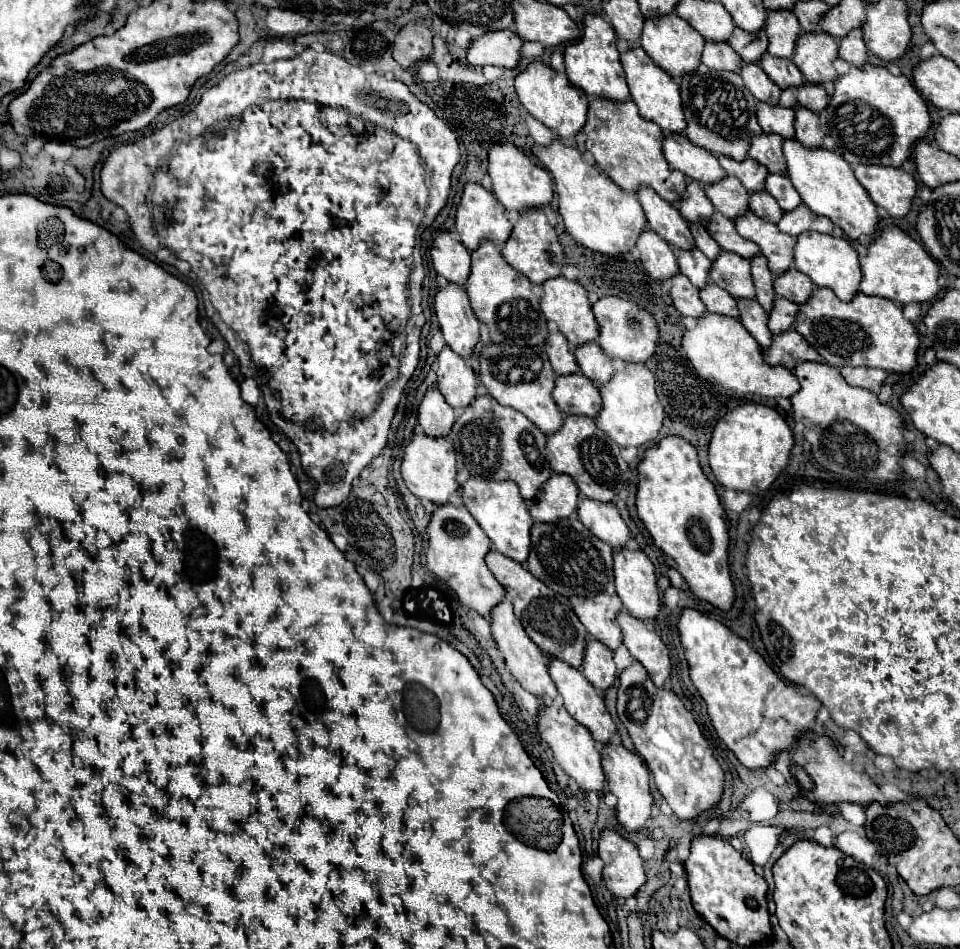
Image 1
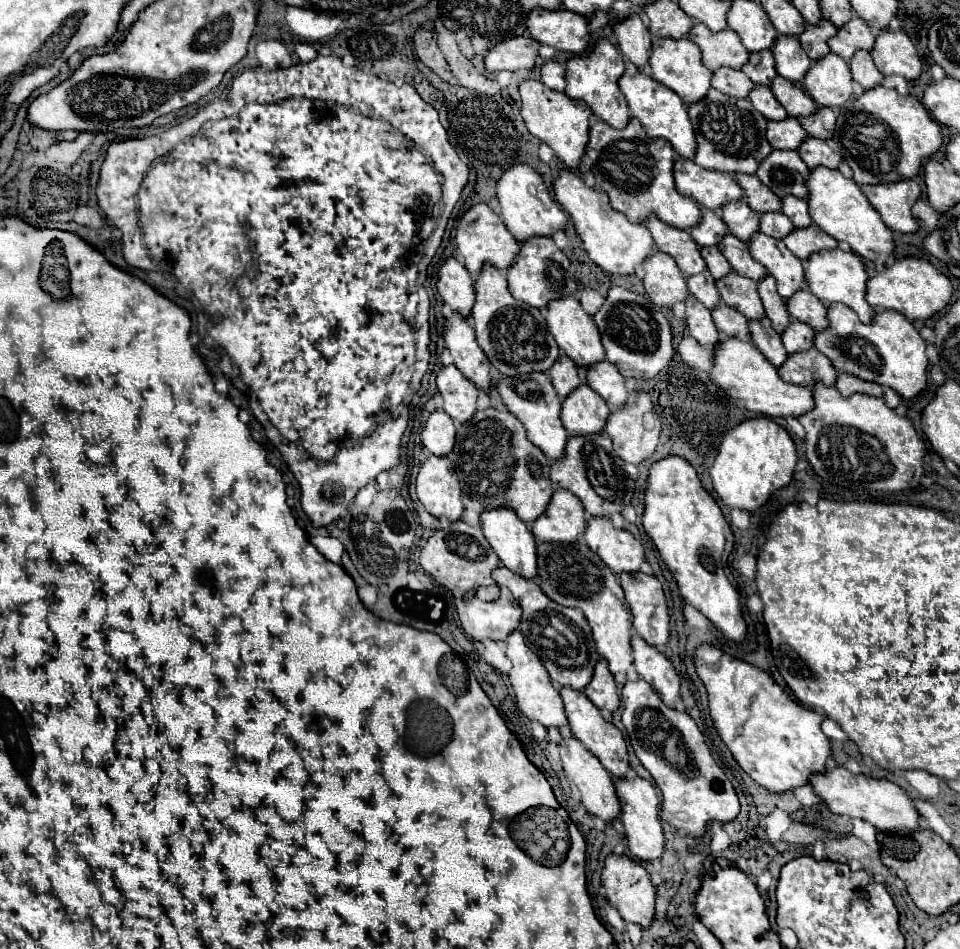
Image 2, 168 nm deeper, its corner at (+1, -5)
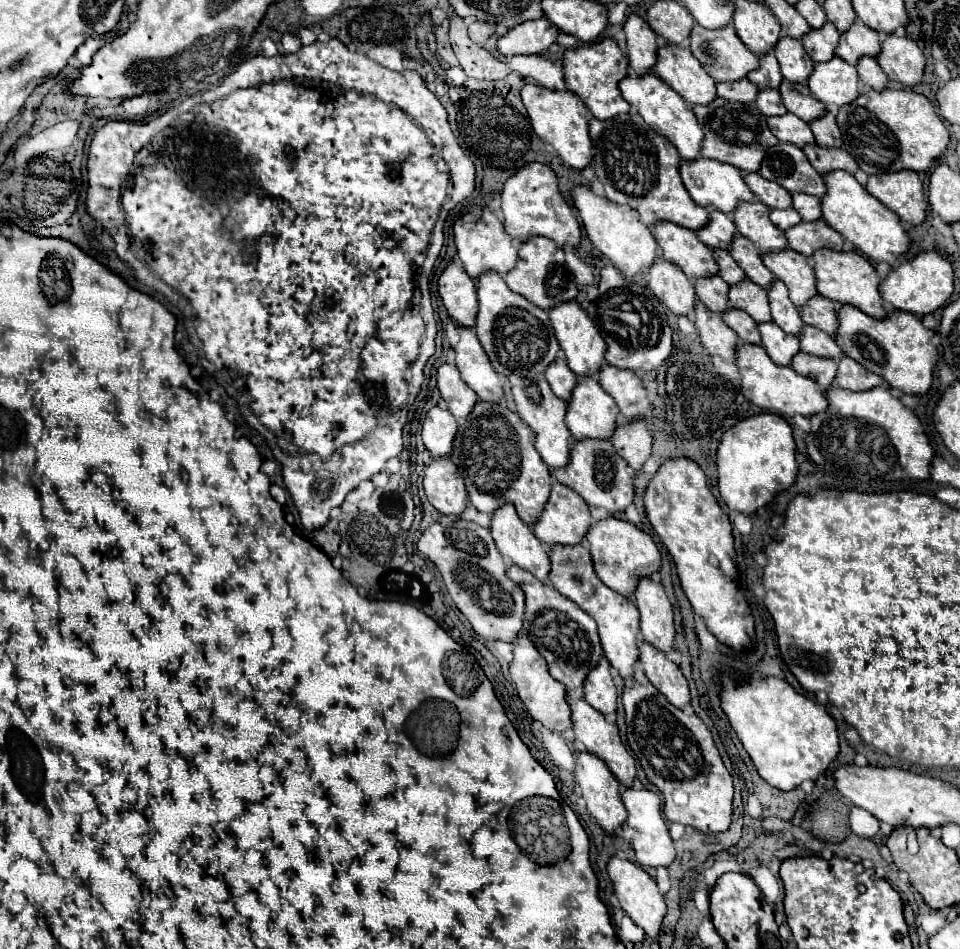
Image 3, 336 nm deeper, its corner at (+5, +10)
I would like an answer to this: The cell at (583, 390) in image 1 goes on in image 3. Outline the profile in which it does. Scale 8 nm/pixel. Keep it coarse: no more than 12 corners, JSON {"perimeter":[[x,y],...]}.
{"perimeter":[[577,378],[565,424],[575,440],[611,438],[619,408]]}

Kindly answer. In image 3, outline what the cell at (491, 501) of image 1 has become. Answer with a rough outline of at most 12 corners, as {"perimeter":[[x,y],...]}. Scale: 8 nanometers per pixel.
{"perimeter":[[513,504],[491,516],[491,536],[507,562],[541,582],[549,554]]}

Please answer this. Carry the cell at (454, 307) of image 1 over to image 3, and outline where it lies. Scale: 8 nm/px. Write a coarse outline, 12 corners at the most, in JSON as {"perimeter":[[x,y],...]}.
{"perimeter":[[457,326],[455,364],[479,400],[499,402],[501,376],[473,328]]}

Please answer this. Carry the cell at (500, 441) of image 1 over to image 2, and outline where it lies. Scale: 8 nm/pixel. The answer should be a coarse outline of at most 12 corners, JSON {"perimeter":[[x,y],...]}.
{"perimeter":[[477,411],[449,459],[483,509],[531,525],[551,461],[509,411]]}

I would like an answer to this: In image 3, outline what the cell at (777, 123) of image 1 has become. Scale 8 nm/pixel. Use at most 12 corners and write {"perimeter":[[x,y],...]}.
{"perimeter":[[791,112],[767,118],[781,142],[799,148],[813,140],[809,124]]}

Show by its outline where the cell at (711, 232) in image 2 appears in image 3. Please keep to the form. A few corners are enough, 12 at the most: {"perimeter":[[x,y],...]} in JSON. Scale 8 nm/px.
{"perimeter":[[711,210],[697,238],[709,248],[729,250],[735,224],[725,212]]}

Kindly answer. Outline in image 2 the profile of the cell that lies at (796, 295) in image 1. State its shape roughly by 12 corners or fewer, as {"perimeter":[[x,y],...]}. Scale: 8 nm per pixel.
{"perimeter":[[809,291],[787,301],[793,319],[817,333],[829,327],[827,307]]}

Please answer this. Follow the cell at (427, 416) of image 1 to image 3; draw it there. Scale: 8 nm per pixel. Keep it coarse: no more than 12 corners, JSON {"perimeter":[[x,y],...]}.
{"perimeter":[[435,406],[421,438],[433,456],[451,452],[457,420]]}

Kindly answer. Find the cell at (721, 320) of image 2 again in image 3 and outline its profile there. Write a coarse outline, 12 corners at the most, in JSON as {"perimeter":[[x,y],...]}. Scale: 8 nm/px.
{"perimeter":[[737,308],[721,314],[743,342],[761,344],[755,320]]}

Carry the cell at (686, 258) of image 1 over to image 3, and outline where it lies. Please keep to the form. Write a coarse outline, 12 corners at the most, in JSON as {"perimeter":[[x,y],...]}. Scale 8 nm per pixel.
{"perimeter":[[721,276],[693,280],[697,298],[713,312],[725,312],[729,286]]}

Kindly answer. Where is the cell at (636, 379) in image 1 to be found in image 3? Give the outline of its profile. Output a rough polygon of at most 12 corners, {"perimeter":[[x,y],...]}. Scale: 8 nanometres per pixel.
{"perimeter":[[645,418],[619,422],[611,438],[617,454],[641,470],[653,436]]}

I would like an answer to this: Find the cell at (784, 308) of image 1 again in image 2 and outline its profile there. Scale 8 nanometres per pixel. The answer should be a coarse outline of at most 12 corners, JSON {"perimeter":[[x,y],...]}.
{"perimeter":[[791,321],[783,337],[787,353],[813,349],[815,331]]}

